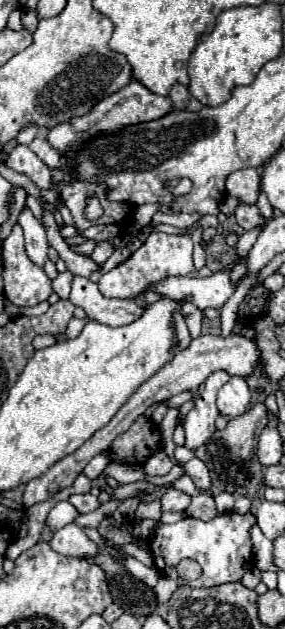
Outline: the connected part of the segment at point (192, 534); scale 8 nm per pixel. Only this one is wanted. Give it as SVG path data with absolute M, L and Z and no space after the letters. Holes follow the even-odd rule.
M251 513L247 515L221 515L213 521L199 521L199 519L181 519L173 525L157 521L153 535L149 539L149 549L153 553L157 569L165 571L167 577L175 579L179 585L187 583L191 587L215 587L229 581L239 581L247 569L253 567L253 553L251 553L251 537L249 529L255 523ZM181 559L193 559L201 565L201 577L195 581L183 581L177 575L177 563Z

